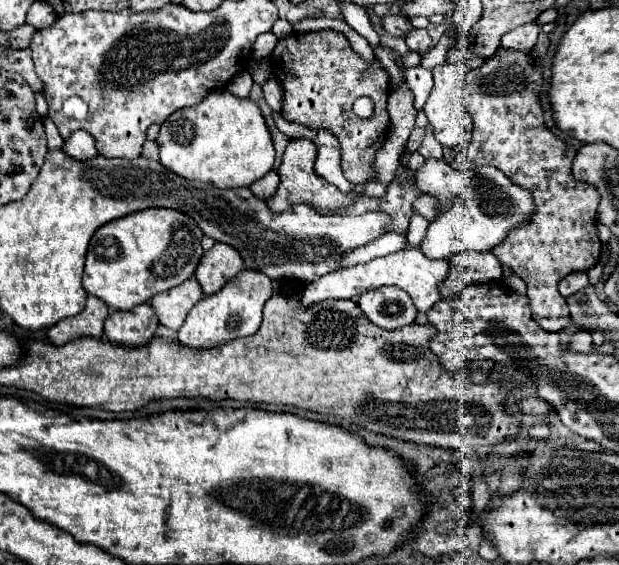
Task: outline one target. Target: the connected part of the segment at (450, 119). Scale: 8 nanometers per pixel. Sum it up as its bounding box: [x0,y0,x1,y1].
[424,62,472,148]

